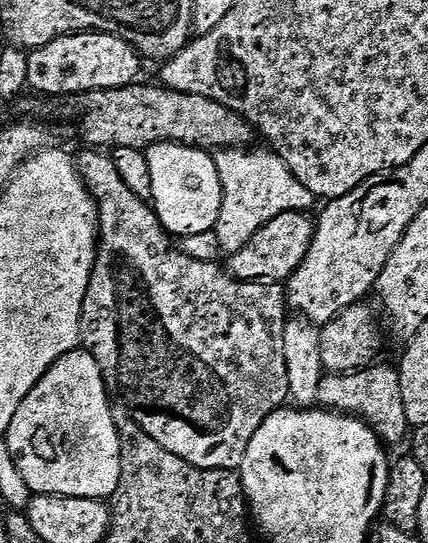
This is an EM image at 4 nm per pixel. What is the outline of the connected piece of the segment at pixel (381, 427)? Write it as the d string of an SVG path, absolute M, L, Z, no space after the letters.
M375 363L368 369L359 369L357 373L338 376L323 376L319 385L317 404L321 408L345 413L351 417L359 417L373 429L383 443L393 447L402 440L407 440L412 426L408 423L408 415L404 415L404 398L400 395L400 375L393 364Z

